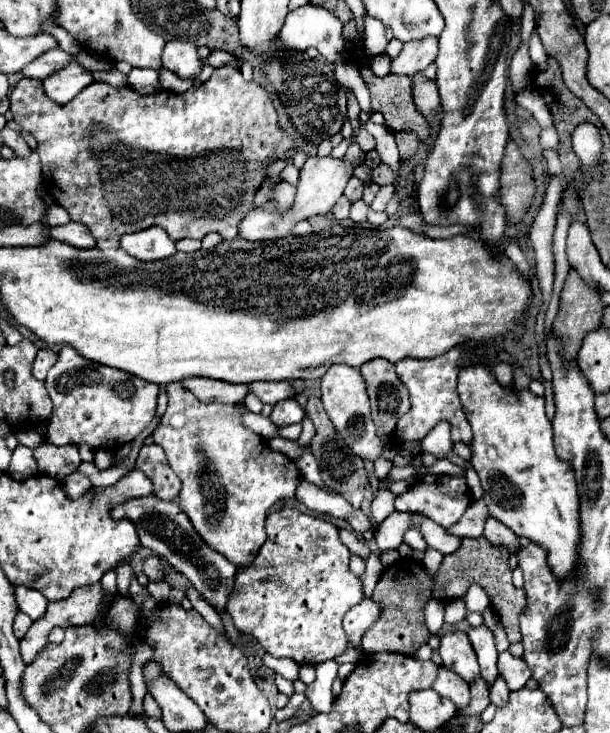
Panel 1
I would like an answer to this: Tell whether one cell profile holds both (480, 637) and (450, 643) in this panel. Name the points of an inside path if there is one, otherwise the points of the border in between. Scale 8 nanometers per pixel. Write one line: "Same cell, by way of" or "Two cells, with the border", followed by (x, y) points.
Two cells, with the border (468, 633), (469, 640), (471, 641), (471, 644), (473, 645), (473, 650), (475, 650), (475, 654), (478, 658), (478, 663), (480, 666), (480, 677)

